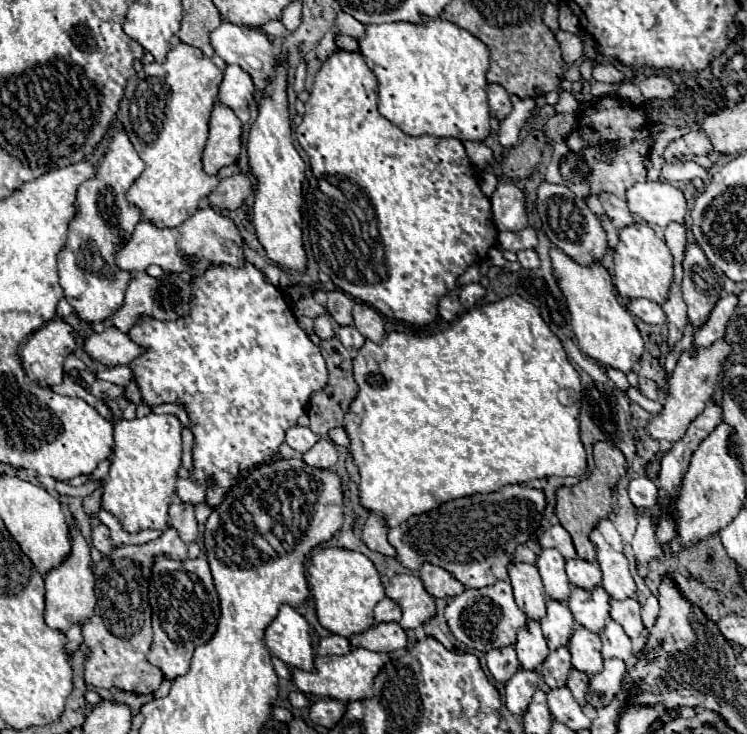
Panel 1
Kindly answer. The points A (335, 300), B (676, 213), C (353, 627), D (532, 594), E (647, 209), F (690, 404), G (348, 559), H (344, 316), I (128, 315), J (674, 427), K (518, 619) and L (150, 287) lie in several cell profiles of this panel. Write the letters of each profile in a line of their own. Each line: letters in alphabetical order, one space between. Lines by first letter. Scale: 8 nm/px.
A H
B E
C G
D
F J
I L
K

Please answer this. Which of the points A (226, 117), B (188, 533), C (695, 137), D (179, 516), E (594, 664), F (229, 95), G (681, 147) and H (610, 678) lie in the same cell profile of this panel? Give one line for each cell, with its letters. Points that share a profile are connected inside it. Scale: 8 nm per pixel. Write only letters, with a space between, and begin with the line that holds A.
A
B D
C G
E
F
H

